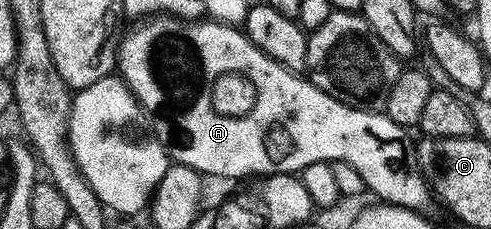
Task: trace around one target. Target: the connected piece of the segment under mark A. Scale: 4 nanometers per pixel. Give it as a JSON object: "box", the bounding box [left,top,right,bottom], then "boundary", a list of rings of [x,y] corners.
{"box":[118,16,434,213],"boundary":[[[153,16],[145,19],[137,26],[133,32],[123,33],[120,50],[118,53],[118,75],[127,84],[128,89],[135,94],[136,100],[145,113],[156,119],[156,124],[160,127],[159,135],[166,141],[170,149],[170,156],[175,163],[185,164],[203,174],[205,177],[225,176],[228,180],[236,180],[239,176],[268,176],[271,172],[292,172],[288,174],[299,174],[306,166],[311,164],[326,164],[333,160],[350,162],[358,174],[362,174],[362,182],[369,193],[373,192],[377,201],[385,204],[393,204],[399,208],[408,208],[411,212],[423,213],[424,208],[428,208],[434,201],[434,193],[426,183],[423,175],[419,171],[404,168],[410,160],[410,144],[408,148],[409,133],[398,122],[394,122],[380,110],[369,110],[366,108],[351,108],[342,102],[338,102],[330,94],[322,91],[318,85],[313,84],[311,79],[305,78],[301,73],[292,72],[289,68],[282,67],[278,62],[271,60],[250,38],[244,35],[239,27],[231,28],[228,24],[219,24],[216,18],[204,18],[199,20],[185,20],[179,16]]]}

